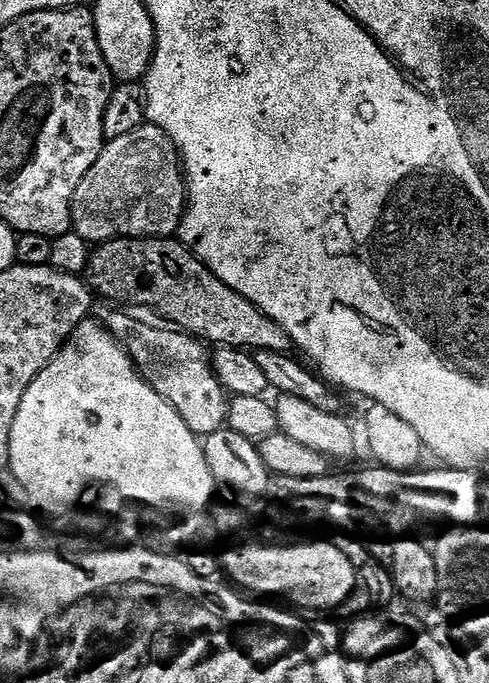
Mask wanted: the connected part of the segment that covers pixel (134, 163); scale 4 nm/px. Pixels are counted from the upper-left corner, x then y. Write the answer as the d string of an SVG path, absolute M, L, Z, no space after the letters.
M146 122L138 130L105 143L98 162L90 166L72 199L72 226L83 240L89 242L117 238L172 238L180 231L187 207L188 186L180 149L166 130Z

